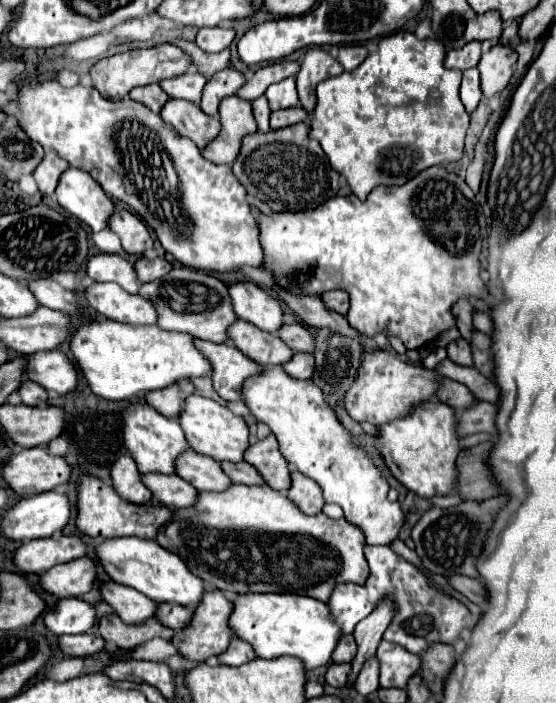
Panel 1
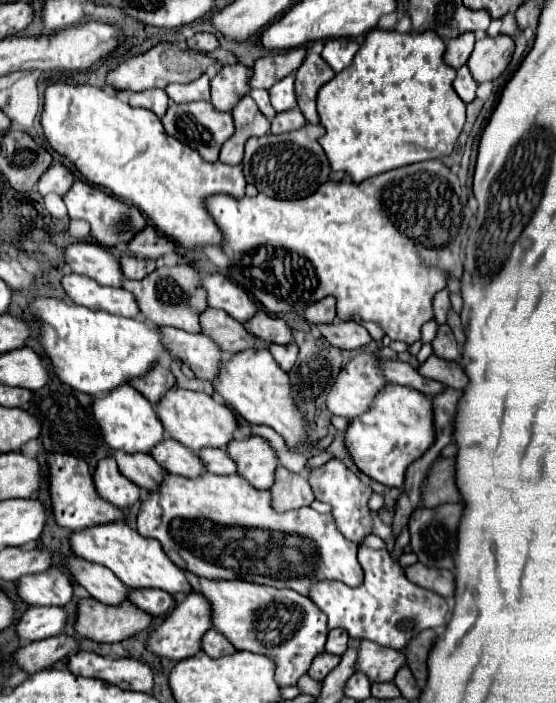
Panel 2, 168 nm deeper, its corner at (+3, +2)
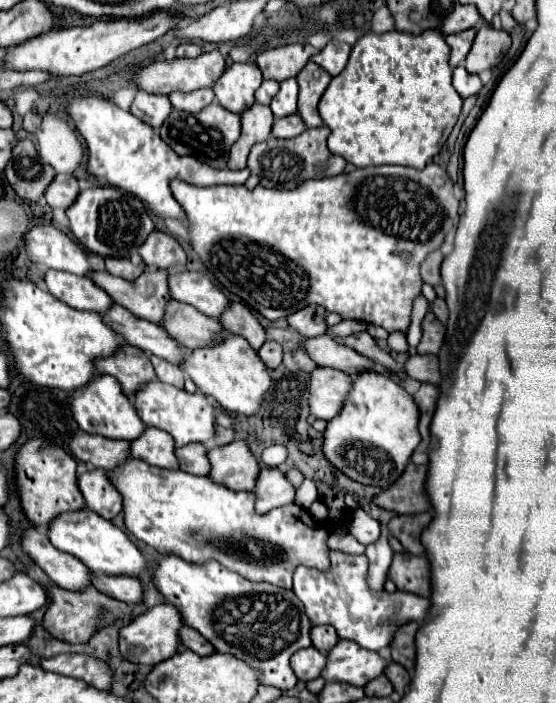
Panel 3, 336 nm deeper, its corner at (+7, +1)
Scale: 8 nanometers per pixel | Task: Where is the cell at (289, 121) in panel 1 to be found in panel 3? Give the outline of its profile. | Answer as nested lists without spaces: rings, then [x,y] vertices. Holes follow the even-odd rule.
[[[298,113],[288,115],[284,119],[274,119],[274,127],[272,127],[272,135],[278,139],[290,139],[300,135],[306,129],[302,117]]]

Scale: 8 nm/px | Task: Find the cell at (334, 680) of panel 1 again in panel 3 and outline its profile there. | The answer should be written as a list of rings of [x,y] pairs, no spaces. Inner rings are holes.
[[[316,647],[300,649],[290,659],[292,669],[300,681],[312,681],[312,679],[320,677],[322,669],[326,667],[326,661],[328,661],[328,657],[322,651],[318,651]]]

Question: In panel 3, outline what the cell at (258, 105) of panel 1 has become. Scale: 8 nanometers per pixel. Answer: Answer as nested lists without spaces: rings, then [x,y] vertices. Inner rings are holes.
[[[262,81],[262,85],[256,91],[256,103],[270,105],[272,97],[276,95],[276,91],[278,91],[278,83],[276,81]]]

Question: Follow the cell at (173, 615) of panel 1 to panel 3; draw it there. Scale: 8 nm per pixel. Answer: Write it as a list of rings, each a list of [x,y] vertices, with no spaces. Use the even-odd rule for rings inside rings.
[[[94,575],[92,585],[108,597],[124,601],[128,605],[136,605],[144,597],[144,587],[134,577],[108,577],[108,575]]]

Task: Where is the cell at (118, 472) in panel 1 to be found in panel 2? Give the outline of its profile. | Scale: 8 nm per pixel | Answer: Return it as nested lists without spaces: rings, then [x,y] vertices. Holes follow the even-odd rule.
[[[110,456],[98,462],[92,480],[100,498],[112,506],[118,506],[120,510],[128,510],[140,500],[140,488],[120,474],[114,458]]]

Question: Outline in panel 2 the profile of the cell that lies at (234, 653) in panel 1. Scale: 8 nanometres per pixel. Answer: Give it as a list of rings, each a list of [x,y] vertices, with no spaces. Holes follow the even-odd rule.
[[[208,630],[202,638],[202,650],[212,656],[212,658],[220,658],[220,656],[226,656],[226,654],[234,654],[234,646],[216,630]]]

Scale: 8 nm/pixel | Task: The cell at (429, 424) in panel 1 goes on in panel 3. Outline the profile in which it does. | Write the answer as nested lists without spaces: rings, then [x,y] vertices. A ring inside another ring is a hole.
[[[364,371],[356,375],[354,389],[342,413],[328,421],[324,431],[324,455],[350,479],[362,485],[390,487],[410,461],[412,451],[420,443],[418,433],[418,405],[414,397],[400,387],[394,377],[376,371]]]

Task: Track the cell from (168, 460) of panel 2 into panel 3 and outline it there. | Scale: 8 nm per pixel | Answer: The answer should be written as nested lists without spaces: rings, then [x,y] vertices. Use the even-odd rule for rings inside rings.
[[[148,427],[142,437],[130,443],[130,451],[134,459],[146,461],[148,465],[162,467],[162,469],[178,469],[176,461],[176,447],[172,437],[156,427]]]

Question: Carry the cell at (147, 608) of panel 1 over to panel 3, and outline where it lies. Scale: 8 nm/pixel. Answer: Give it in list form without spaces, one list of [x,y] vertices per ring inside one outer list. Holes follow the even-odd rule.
[[[26,529],[22,549],[44,569],[44,573],[62,589],[84,591],[92,587],[92,571],[70,553],[58,551],[42,529]]]

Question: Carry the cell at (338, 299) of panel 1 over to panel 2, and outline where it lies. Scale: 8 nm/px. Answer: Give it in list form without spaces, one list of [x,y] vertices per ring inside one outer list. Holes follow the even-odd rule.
[[[332,296],[308,306],[304,310],[304,320],[310,326],[318,326],[318,324],[332,324],[336,318],[336,300]]]

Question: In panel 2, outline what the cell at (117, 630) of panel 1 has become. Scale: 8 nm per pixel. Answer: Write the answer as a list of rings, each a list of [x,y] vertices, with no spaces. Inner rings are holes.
[[[80,598],[76,606],[76,632],[94,642],[120,642],[150,626],[150,614],[132,602],[116,606],[102,604],[94,598]]]

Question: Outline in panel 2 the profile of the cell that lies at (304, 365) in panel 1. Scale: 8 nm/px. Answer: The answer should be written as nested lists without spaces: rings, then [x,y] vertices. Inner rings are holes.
[[[294,342],[284,344],[284,346],[272,344],[272,348],[268,348],[268,350],[270,350],[270,354],[274,356],[274,360],[278,362],[278,366],[280,366],[282,370],[286,370],[286,372],[294,366],[294,362],[296,362],[296,358],[298,358],[298,346],[296,346]]]

